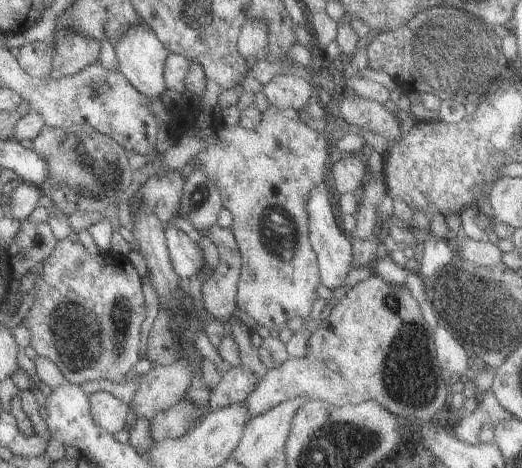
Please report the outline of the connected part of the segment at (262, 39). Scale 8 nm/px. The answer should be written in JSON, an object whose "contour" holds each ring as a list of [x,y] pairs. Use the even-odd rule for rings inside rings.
{"contour":[[[248,17],[240,29],[238,37],[238,52],[245,59],[255,57],[264,60],[263,54],[269,41],[268,23],[260,17]]]}

